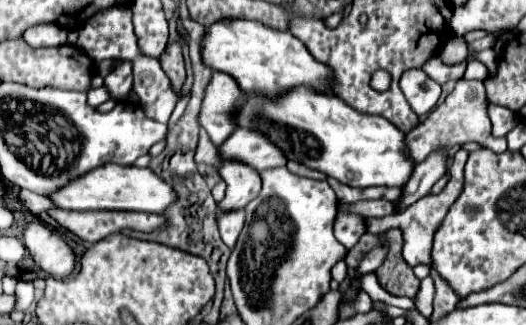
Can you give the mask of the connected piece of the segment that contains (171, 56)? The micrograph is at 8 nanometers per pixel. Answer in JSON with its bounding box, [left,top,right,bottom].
[161,45,185,91]

